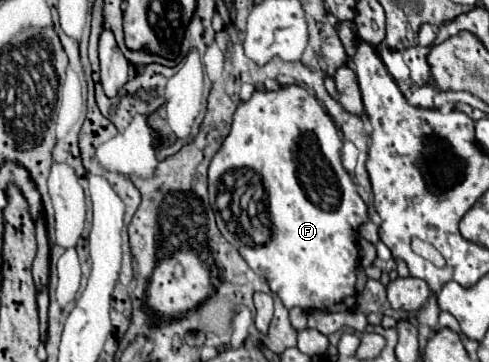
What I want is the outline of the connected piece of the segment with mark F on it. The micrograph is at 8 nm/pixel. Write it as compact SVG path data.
M293 83L287 87L279 87L277 91L255 91L249 101L243 101L233 115L231 131L229 131L227 139L223 141L223 147L217 151L217 155L213 157L213 161L209 165L209 201L211 201L211 209L217 217L219 231L241 253L241 257L247 261L247 265L255 273L259 273L267 279L271 291L275 295L279 295L279 299L283 301L283 305L287 309L301 307L305 311L321 309L321 311L329 311L329 313L355 309L355 267L359 263L357 233L359 233L361 223L367 221L367 205L361 199L361 195L357 193L357 187L351 181L349 173L341 165L341 157L339 157L341 145L343 143L339 139L337 127L331 121L331 117L327 115L327 111L323 111L323 105L309 91L305 91L303 87Z

